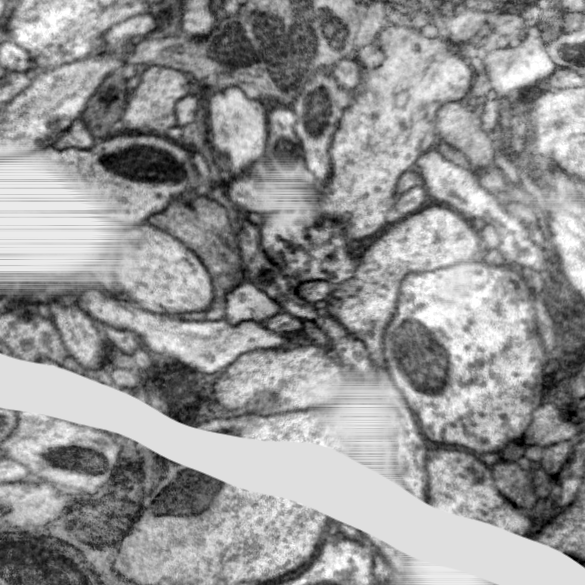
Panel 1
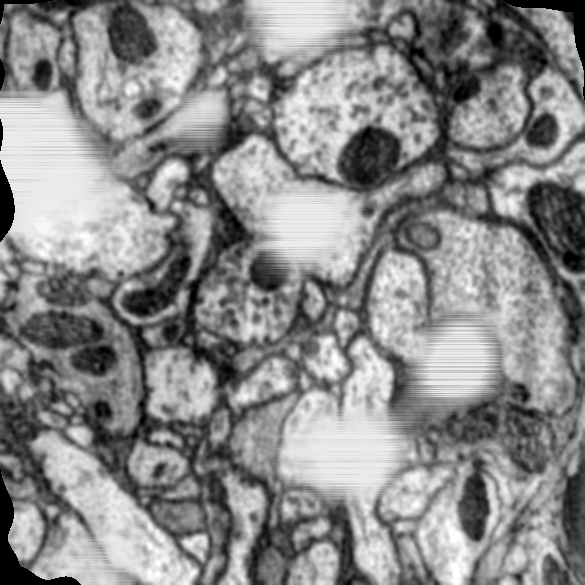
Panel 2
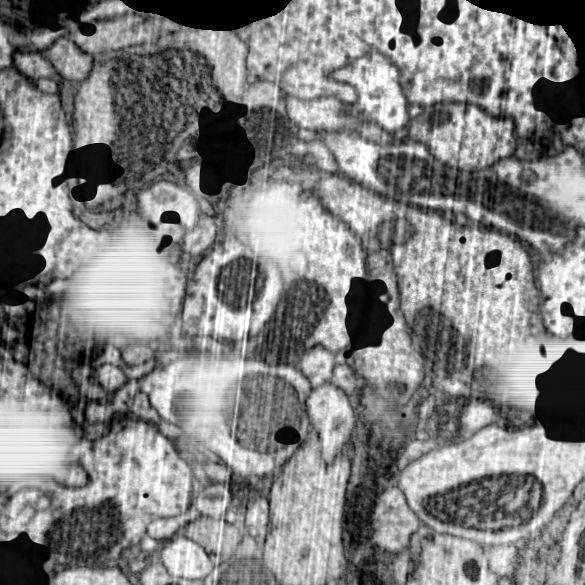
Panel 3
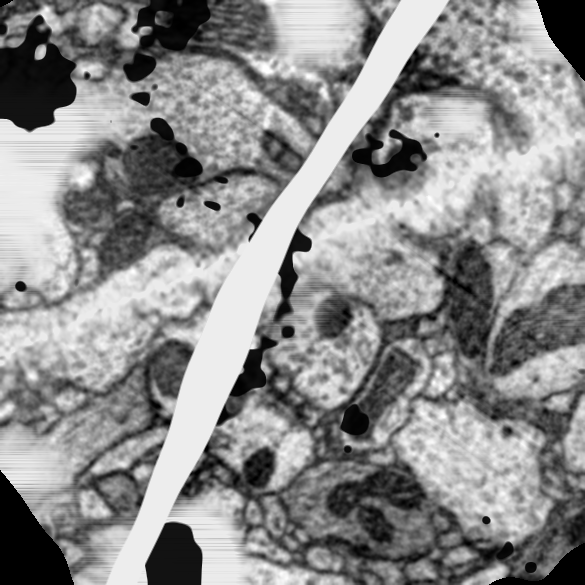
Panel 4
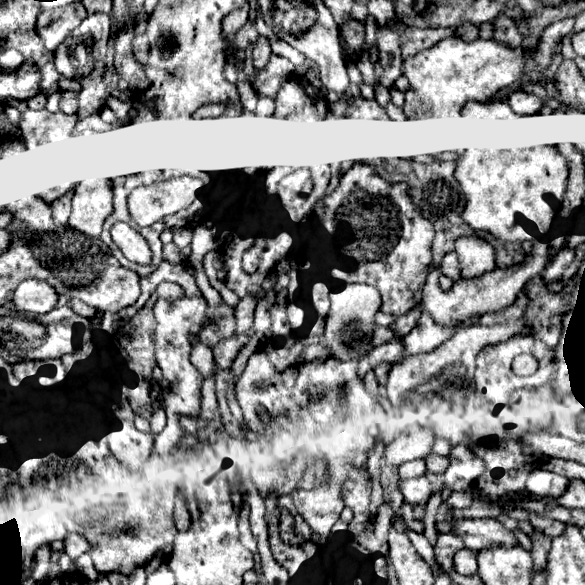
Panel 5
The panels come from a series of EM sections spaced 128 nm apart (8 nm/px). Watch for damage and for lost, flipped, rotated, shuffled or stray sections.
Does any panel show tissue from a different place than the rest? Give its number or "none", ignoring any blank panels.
5

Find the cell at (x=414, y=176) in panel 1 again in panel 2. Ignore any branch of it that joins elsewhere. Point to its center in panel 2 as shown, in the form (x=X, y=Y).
(x=145, y=300)

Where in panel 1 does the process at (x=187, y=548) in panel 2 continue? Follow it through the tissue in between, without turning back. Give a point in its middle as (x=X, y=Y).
(x=78, y=136)

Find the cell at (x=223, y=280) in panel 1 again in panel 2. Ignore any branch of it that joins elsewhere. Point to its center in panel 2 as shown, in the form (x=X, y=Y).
(x=255, y=440)

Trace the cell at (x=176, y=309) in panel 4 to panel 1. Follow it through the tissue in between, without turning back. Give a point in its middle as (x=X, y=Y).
(x=244, y=303)

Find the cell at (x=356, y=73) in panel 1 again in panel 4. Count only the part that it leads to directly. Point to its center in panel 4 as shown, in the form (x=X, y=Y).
(x=386, y=457)

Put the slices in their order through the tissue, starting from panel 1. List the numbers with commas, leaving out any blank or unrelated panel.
1, 2, 4, 3

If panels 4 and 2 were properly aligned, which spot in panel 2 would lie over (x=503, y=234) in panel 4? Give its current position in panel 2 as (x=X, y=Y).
(x=256, y=82)

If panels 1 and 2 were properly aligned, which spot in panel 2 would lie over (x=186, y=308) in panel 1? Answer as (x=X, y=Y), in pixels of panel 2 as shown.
(x=341, y=398)

